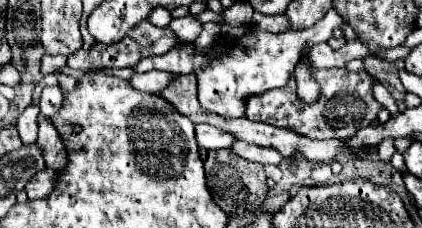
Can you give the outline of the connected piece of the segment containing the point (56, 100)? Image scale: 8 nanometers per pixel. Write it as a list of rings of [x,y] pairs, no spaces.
[[[44,87],[42,97],[40,97],[40,111],[46,117],[52,117],[62,109],[62,101],[64,97],[62,97],[60,87]]]

